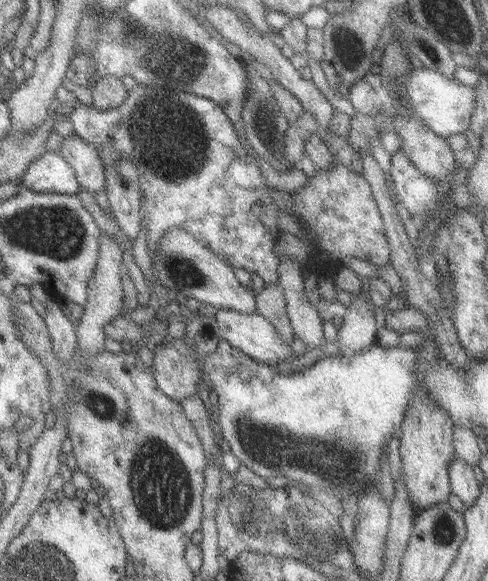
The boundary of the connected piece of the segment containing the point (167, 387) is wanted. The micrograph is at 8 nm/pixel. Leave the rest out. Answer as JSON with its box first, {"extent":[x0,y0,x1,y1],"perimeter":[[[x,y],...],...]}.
{"extent":[151,338,416,499],"perimeter":[[[185,338],[161,342],[154,349],[151,366],[157,387],[176,402],[192,395],[200,396],[200,377],[208,391],[217,395],[220,434],[229,443],[239,463],[249,467],[263,482],[279,476],[284,482],[310,485],[332,493],[338,499],[364,493],[381,477],[379,459],[391,437],[400,433],[406,409],[412,403],[416,387],[416,351],[411,348],[384,347],[375,344],[350,356],[338,354],[320,359],[298,373],[283,375],[274,366],[251,359],[221,339],[214,352],[198,356]]]}

